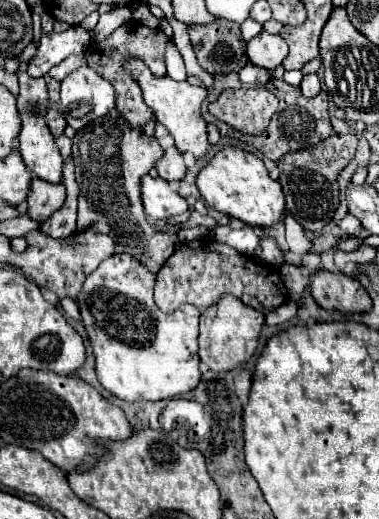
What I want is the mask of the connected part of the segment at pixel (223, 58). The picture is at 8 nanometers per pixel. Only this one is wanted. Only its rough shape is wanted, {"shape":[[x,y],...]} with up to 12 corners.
{"shape":[[190,26],[198,64],[210,74],[248,64],[240,26]]}

